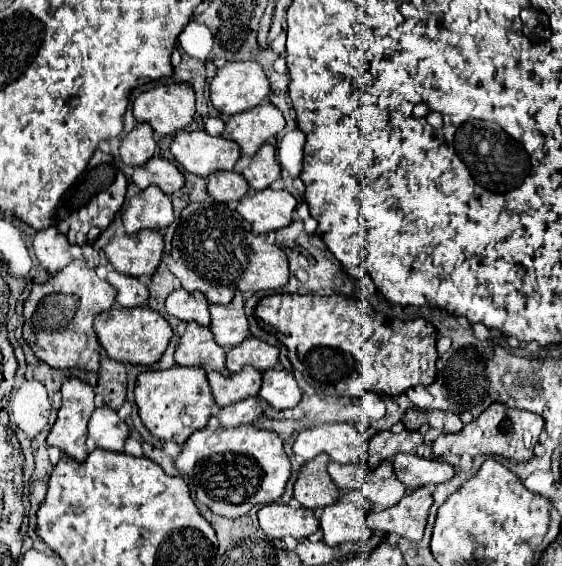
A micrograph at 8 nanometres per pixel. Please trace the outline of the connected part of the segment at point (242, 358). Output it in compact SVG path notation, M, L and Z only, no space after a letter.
M248 338L242 344L230 348L230 352L226 354L226 368L230 372L238 372L246 364L254 366L260 372L274 368L278 364L278 348L258 338Z

